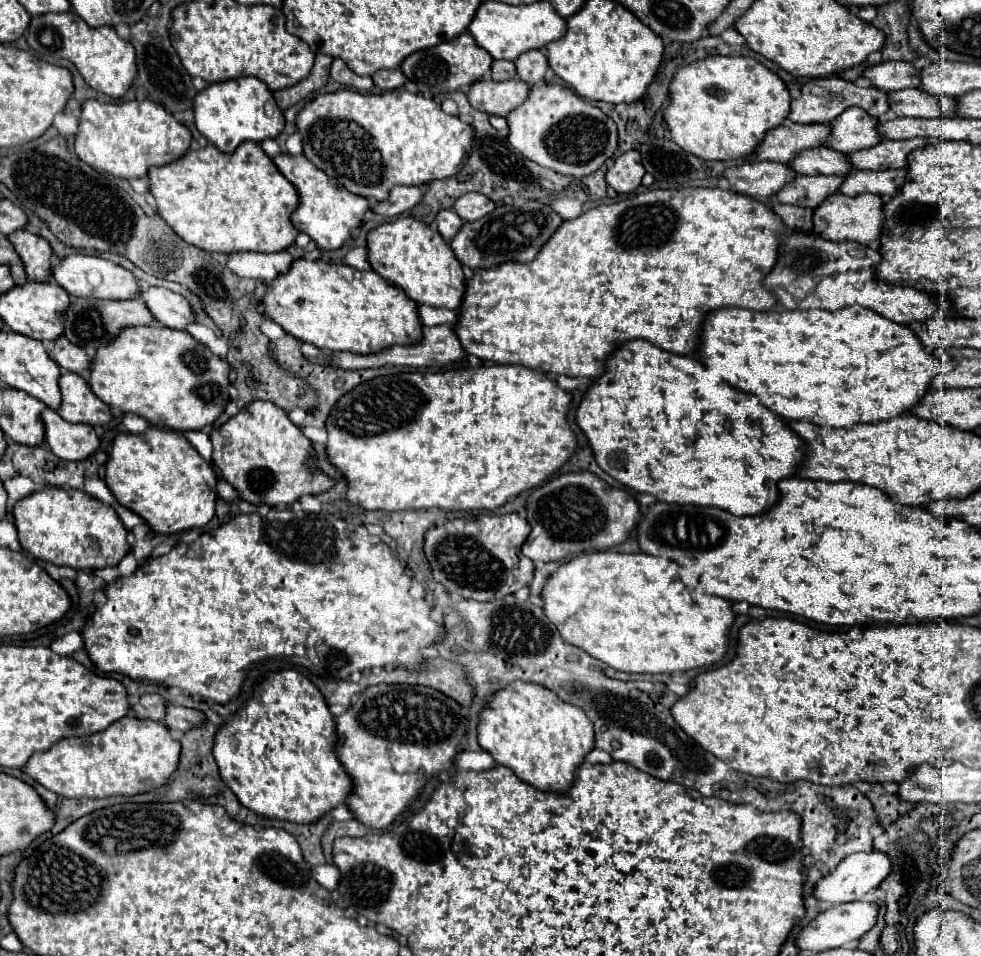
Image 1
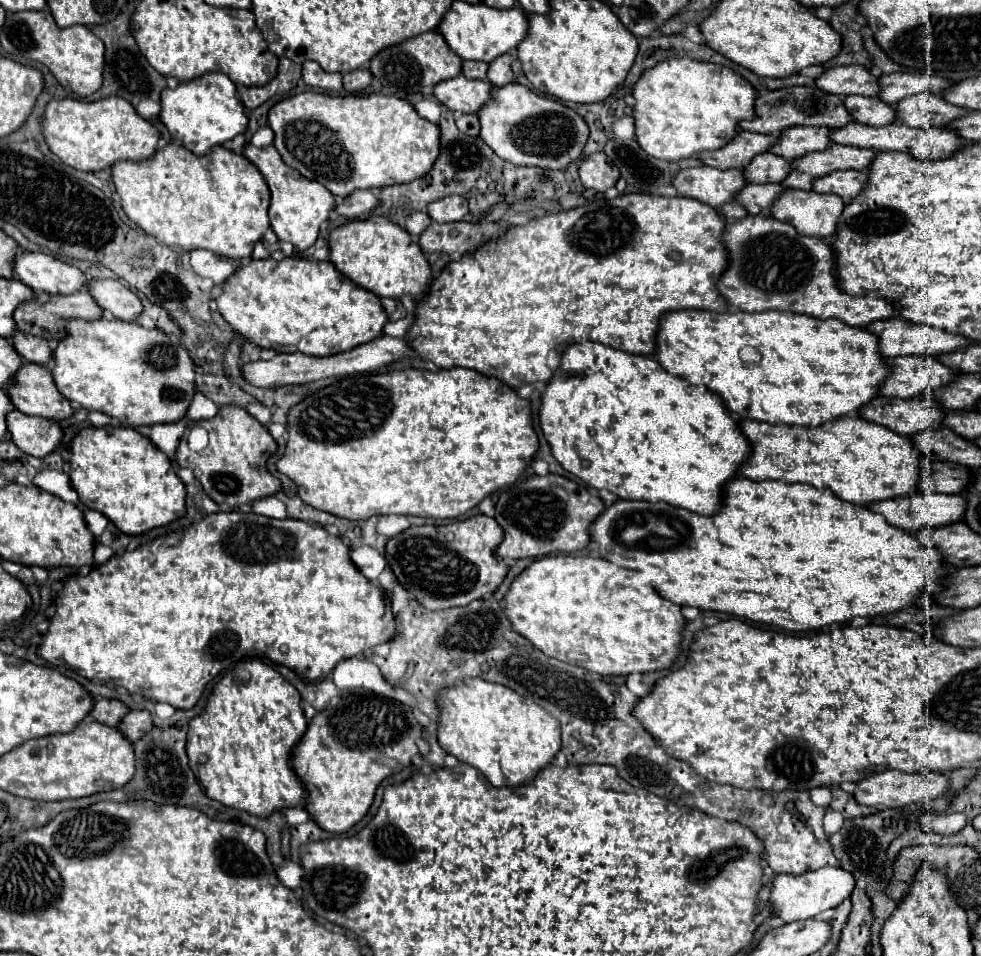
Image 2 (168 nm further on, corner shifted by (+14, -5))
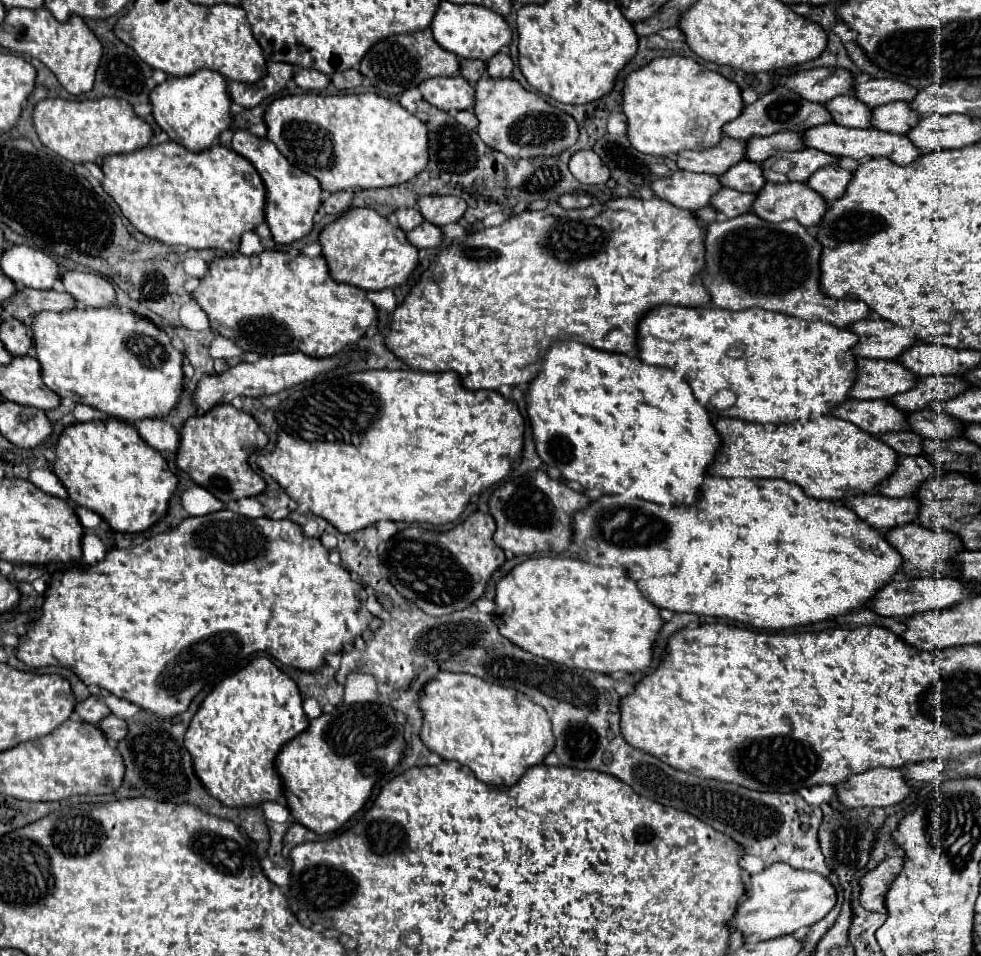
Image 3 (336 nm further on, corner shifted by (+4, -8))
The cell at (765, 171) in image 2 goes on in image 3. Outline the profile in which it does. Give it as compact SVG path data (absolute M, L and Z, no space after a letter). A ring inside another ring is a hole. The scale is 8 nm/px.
M746 160L734 164L734 168L726 170L718 178L722 180L722 186L738 190L738 192L750 192L750 194L756 194L758 188L766 184L766 180L762 178L762 168Z

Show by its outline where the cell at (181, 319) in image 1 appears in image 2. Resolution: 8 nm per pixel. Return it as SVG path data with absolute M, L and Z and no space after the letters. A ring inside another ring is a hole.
M92 279L88 283L88 293L96 299L100 307L104 307L120 321L138 321L144 311L140 297L120 281Z

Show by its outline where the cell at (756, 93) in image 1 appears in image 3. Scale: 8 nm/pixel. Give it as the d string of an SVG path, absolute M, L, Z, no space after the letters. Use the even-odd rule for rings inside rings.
M654 58L624 78L622 112L628 124L628 140L642 154L666 156L678 150L716 146L722 140L722 126L738 118L742 108L740 88L692 58Z

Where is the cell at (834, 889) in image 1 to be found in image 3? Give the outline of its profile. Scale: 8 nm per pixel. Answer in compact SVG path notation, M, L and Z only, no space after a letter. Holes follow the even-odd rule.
M770 864L760 874L750 876L750 882L746 884L746 898L740 900L736 914L726 924L732 930L738 930L744 938L756 934L760 940L772 940L816 924L834 908L834 904L836 890L818 872L796 870L788 864Z

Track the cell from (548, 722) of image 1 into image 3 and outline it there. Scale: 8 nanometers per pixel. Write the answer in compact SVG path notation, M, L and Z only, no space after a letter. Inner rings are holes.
M438 672L430 682L424 684L418 700L422 712L420 738L430 752L436 752L444 760L456 760L468 766L474 776L490 786L514 784L530 766L542 764L544 756L554 748L552 724L542 706L534 704L526 694L484 682L472 674Z

